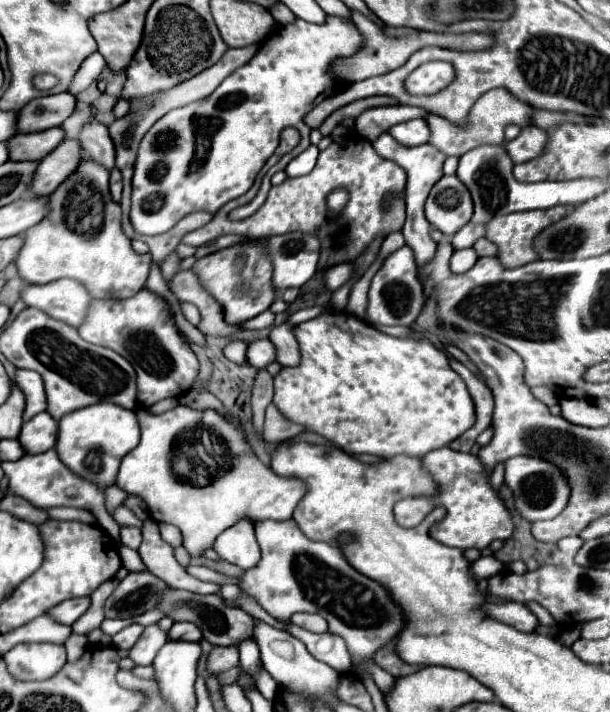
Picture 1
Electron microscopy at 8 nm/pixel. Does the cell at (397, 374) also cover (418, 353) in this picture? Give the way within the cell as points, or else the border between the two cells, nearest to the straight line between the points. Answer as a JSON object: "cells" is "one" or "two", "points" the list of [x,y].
{"cells":"one","points":[[410,368]]}

